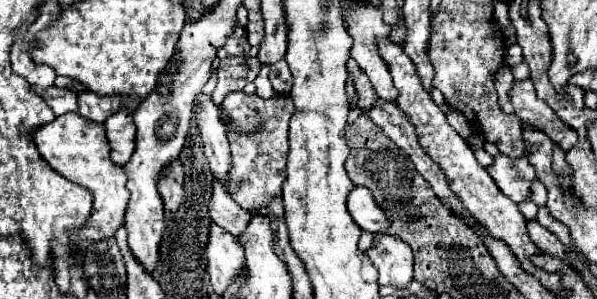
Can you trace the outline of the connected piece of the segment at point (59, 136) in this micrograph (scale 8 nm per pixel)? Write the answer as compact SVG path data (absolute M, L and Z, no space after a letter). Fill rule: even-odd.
M66 113L56 117L52 123L34 131L34 141L48 161L48 165L66 177L72 183L86 187L94 193L94 207L90 219L72 235L72 245L84 243L98 243L104 239L112 239L114 231L124 223L124 209L128 203L128 189L126 189L126 173L112 163L110 159L110 143L106 139L106 129L100 123L90 123L82 119L78 113Z

